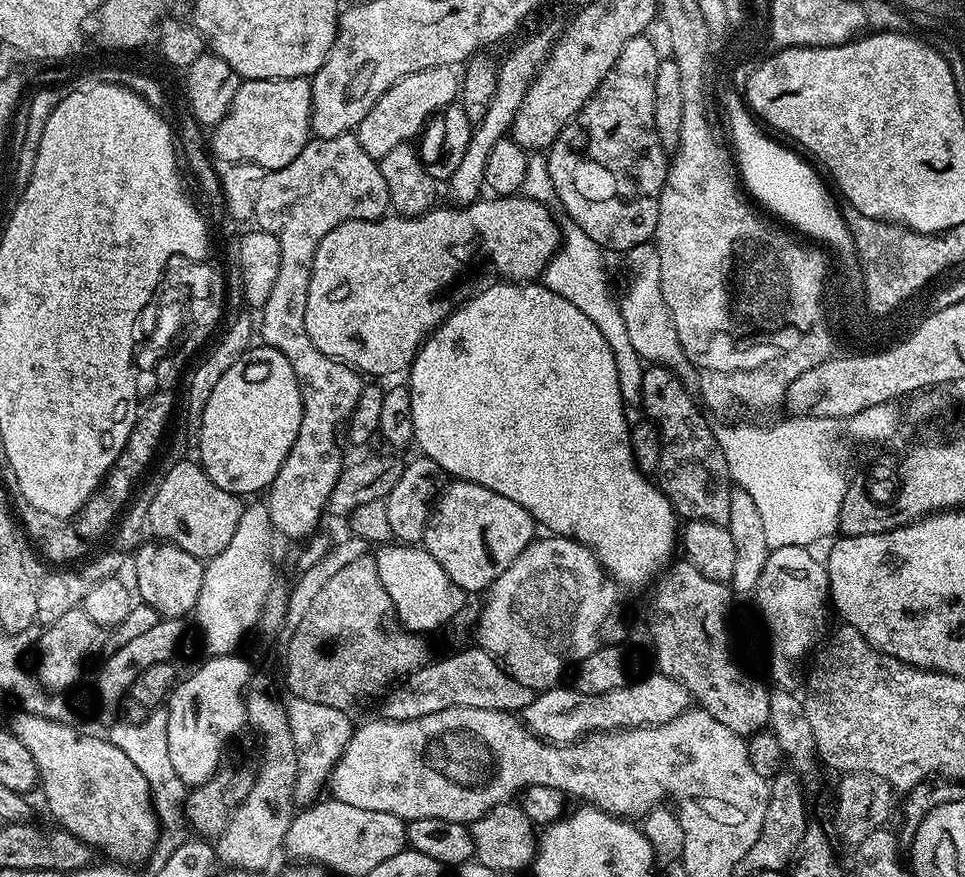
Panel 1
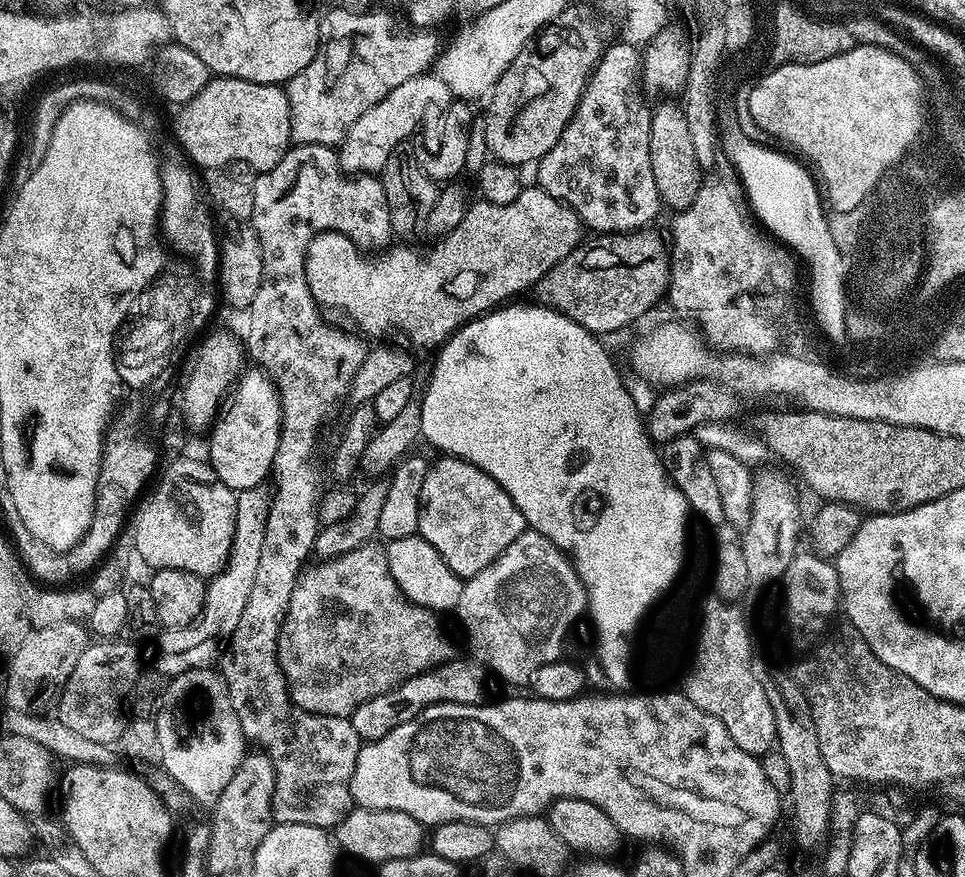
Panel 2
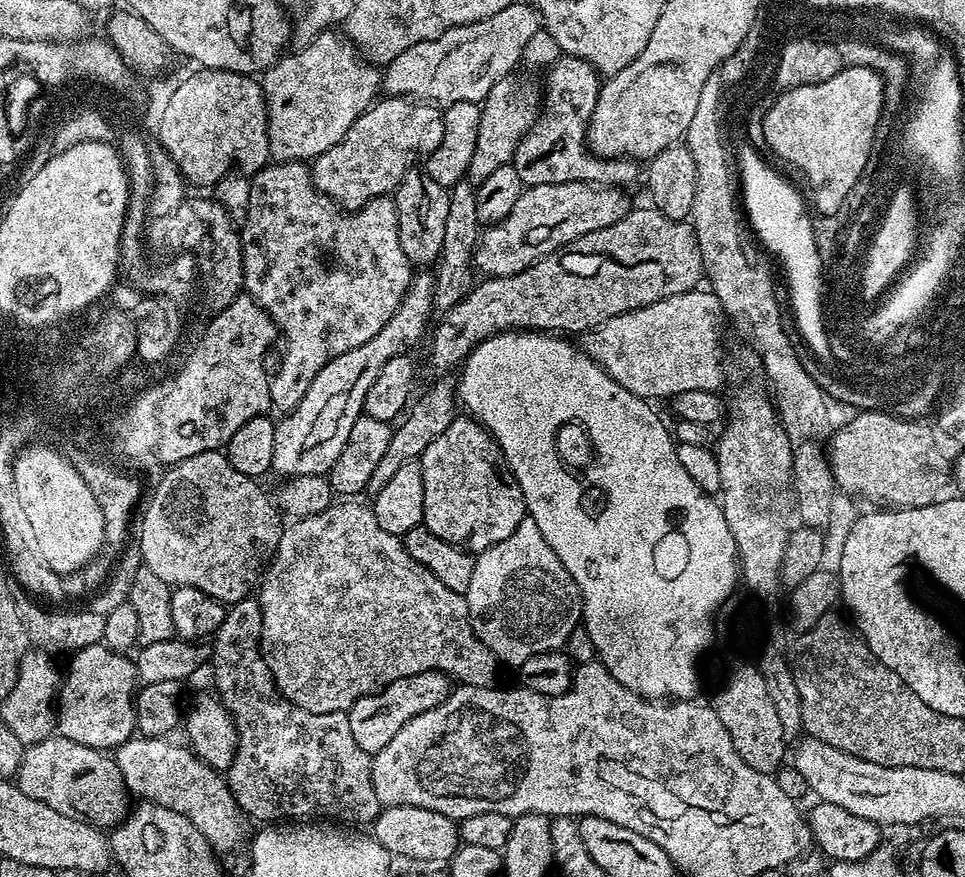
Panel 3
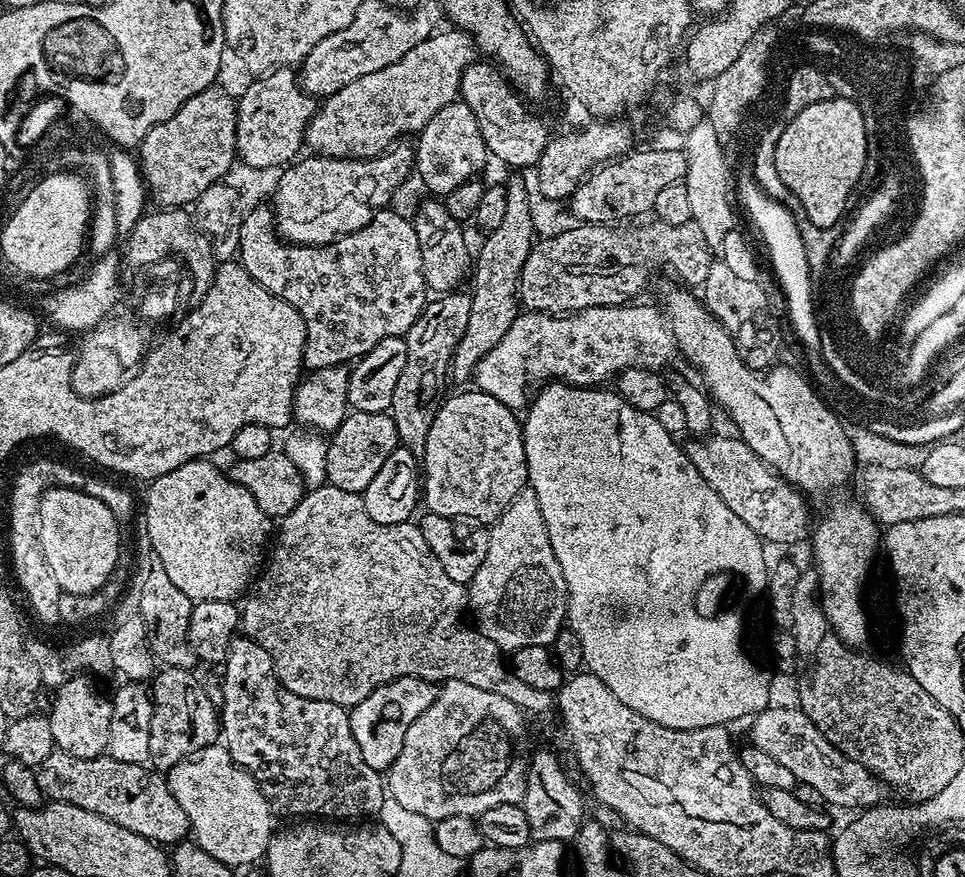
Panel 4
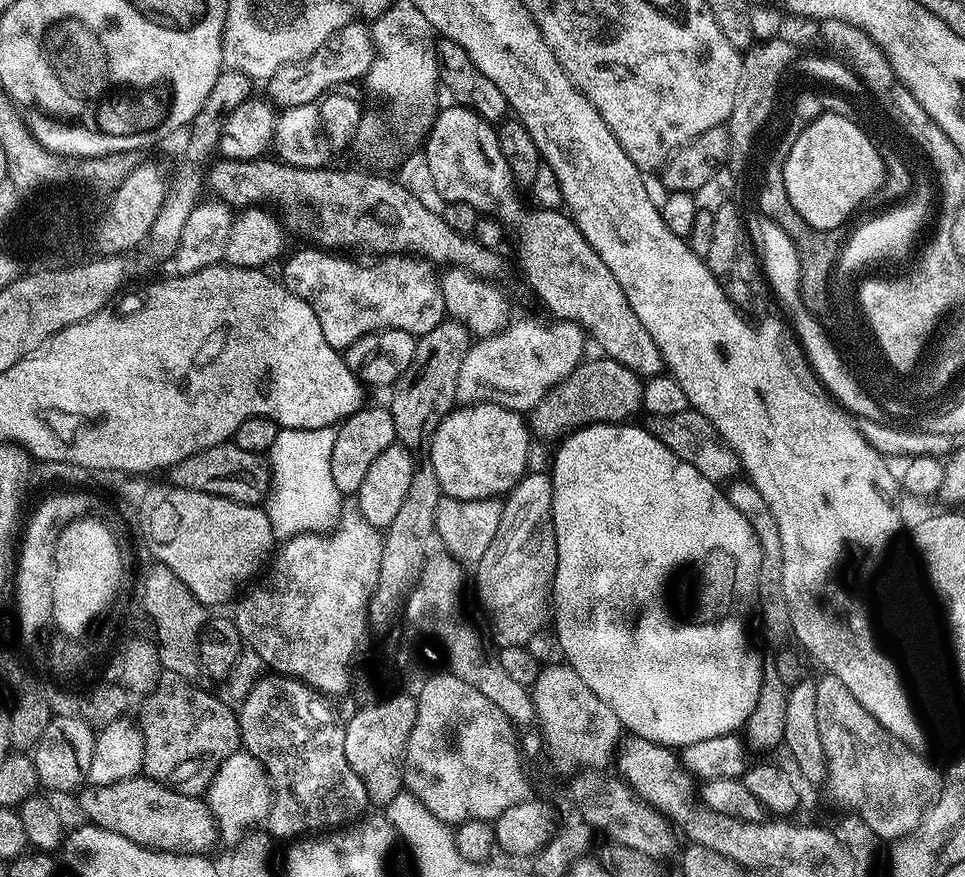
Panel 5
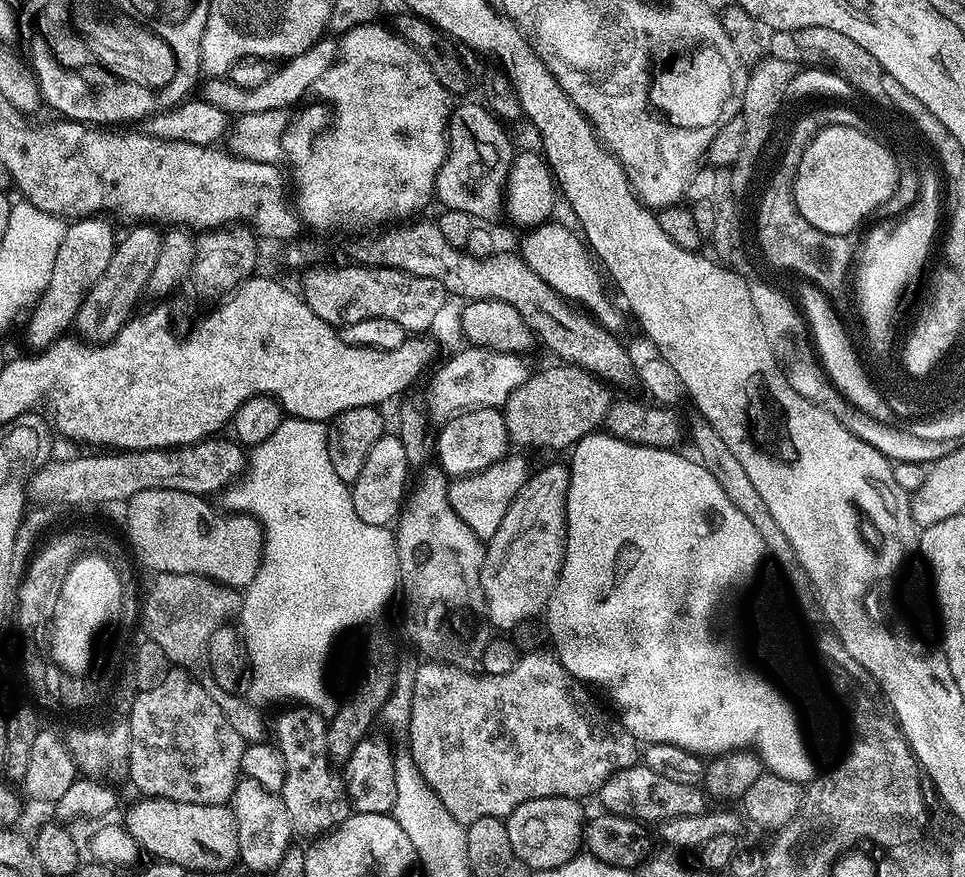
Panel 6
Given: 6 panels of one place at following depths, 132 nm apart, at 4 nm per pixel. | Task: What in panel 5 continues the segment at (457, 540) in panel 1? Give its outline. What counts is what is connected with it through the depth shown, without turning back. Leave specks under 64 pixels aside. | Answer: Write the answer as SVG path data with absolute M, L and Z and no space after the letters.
M464 404L453 408L430 441L430 459L434 474L438 474L443 495L459 500L507 497L512 487L529 471L528 451L532 448L532 440L534 441L534 436L529 421L519 412L497 404Z

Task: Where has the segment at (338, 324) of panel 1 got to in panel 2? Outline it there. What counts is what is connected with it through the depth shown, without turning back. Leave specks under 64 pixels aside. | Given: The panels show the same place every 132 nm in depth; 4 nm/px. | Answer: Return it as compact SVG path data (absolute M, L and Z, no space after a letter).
M539 186L531 187L521 187L518 198L514 198L514 202L506 202L506 206L498 206L482 199L469 203L462 222L458 222L453 232L435 243L437 245L429 256L420 257L412 246L393 247L385 251L381 255L385 256L375 264L374 261L367 260L364 257L367 255L362 254L354 241L341 232L319 232L308 243L304 255L306 286L310 286L310 294L317 304L325 309L341 308L362 331L369 332L372 336L380 336L387 328L401 324L414 343L439 346L461 324L475 320L477 316L483 316L497 306L519 297L516 295L527 284L528 287L534 286L585 239L586 225L569 204L564 204Z

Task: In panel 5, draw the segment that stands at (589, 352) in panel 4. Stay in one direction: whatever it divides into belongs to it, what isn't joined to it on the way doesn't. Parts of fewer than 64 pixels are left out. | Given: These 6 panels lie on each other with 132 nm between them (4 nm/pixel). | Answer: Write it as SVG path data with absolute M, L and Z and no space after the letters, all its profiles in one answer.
M555 318L549 319L549 324L543 324L540 320L516 320L513 319L505 328L498 334L493 336L485 336L477 339L469 348L466 358L462 358L462 370L458 370L458 390L456 391L457 401L464 404L497 404L503 408L509 408L515 412L521 414L531 413L532 409L536 407L541 398L546 395L554 386L558 386L558 382L562 382L569 376L569 374L579 366L585 359L586 353L584 353L584 340L586 344L586 333L583 328L579 328L574 322L569 320L558 320Z

